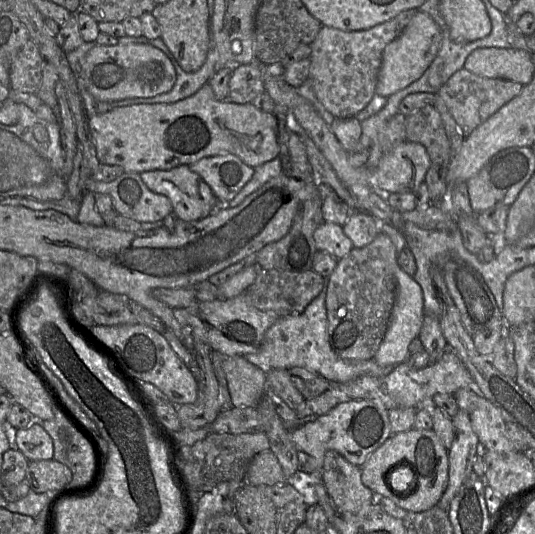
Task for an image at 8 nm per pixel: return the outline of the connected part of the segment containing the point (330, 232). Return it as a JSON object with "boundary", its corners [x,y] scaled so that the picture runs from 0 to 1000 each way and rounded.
{"boundary":[[[624,418],[598,419],[587,433],[585,448],[594,470],[611,474],[628,487],[647,481],[662,464],[639,423]]]}

